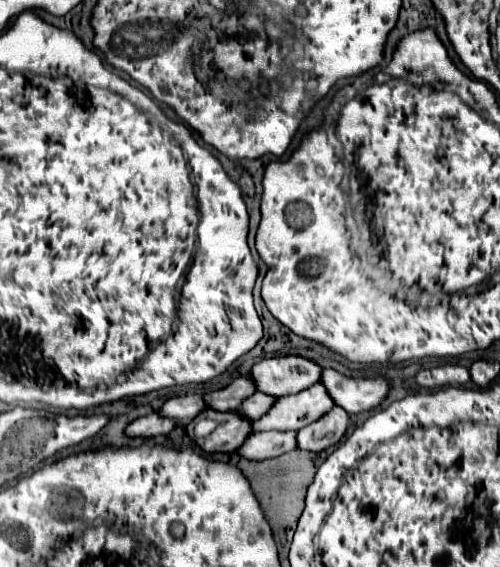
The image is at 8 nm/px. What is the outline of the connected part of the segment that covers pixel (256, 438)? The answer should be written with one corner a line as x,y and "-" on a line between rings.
295,430
289,432
255,432
247,438
247,442
241,446
239,454
249,460
265,460
281,456
293,448
297,448

